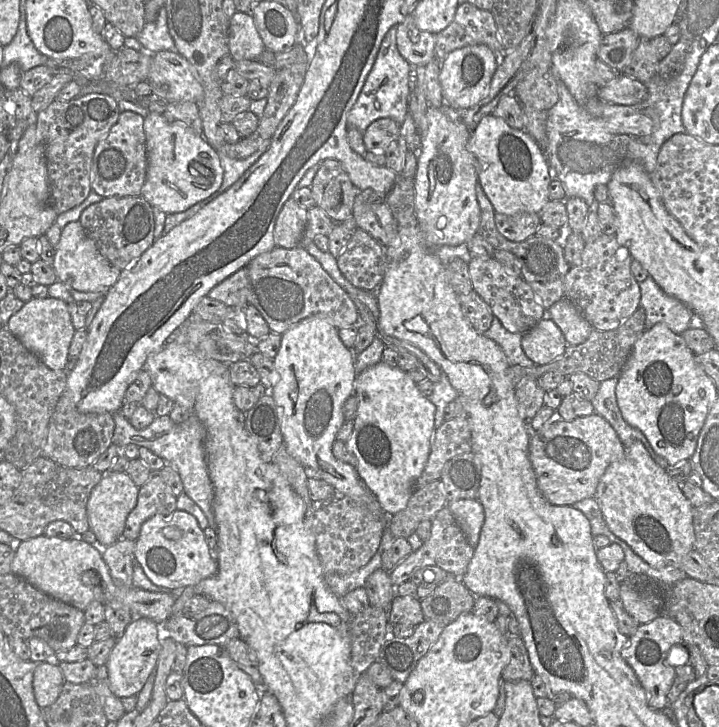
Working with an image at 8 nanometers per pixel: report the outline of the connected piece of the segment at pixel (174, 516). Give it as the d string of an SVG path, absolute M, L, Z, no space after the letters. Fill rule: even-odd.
M178 509L168 516L156 514L142 524L134 558L154 585L168 590L194 586L217 573L217 562L197 519Z

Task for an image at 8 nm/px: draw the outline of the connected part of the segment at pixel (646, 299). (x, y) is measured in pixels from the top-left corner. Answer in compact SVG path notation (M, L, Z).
M648 276L639 283L640 306L645 310L645 329L657 323L666 324L674 333L681 334L689 328L702 328L701 320L688 306L666 294L655 280Z

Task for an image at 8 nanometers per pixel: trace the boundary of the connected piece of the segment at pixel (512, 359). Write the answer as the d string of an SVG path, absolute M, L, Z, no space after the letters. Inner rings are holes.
M493 317L491 327L483 335L500 346L510 366L534 367L538 365L526 356L522 348L524 334L509 332L497 317Z

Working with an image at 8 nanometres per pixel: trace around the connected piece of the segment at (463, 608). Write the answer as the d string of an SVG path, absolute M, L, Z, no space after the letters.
M448 574L446 579L437 585L433 593L420 600L424 618L447 626L461 614L471 612L475 605L473 596L462 582Z

